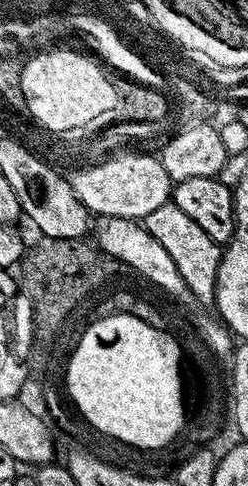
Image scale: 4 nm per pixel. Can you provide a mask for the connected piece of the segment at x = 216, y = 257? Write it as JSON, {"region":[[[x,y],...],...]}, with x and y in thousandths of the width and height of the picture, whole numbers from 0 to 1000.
{"region":[[[702,414],[649,422],[649,430],[617,430],[617,438],[569,453],[569,461],[694,529],[714,560],[730,562],[730,572],[774,597],[790,626],[863,626],[875,562],[899,535],[891,504],[859,496],[859,488],[843,488],[843,479],[827,479],[827,471],[794,463],[794,455],[774,455],[754,440],[730,438]]]}

